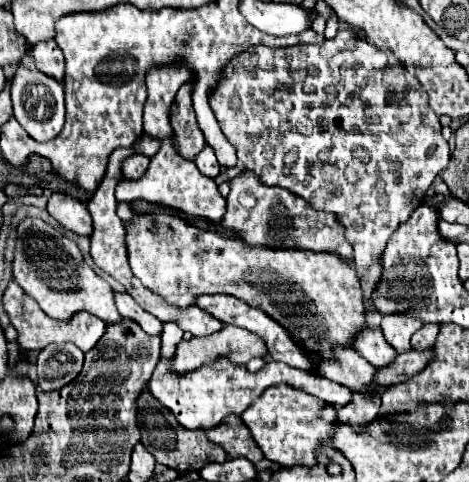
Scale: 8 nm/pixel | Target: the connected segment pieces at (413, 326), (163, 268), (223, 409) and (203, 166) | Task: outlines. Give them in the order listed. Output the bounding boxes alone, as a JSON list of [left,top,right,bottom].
[[381,316,423,354],[125,214,365,360],[149,322,351,430],[195,144,219,178]]

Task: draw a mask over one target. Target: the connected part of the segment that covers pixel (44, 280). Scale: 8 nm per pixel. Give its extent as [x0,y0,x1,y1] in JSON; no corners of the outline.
[13,218,121,322]

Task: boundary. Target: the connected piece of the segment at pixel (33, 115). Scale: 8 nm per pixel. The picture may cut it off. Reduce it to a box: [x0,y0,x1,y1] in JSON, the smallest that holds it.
[11,66,65,142]

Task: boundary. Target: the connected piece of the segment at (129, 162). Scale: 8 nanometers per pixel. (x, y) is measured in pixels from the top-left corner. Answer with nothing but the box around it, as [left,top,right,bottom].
[121,154,149,178]

